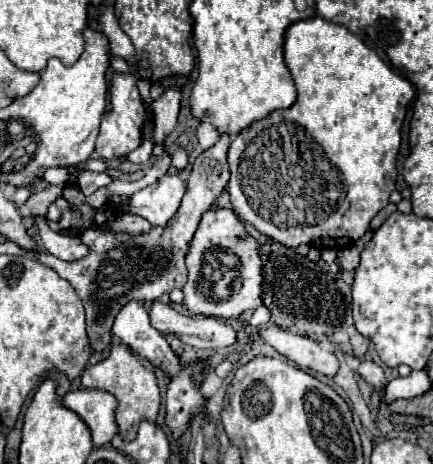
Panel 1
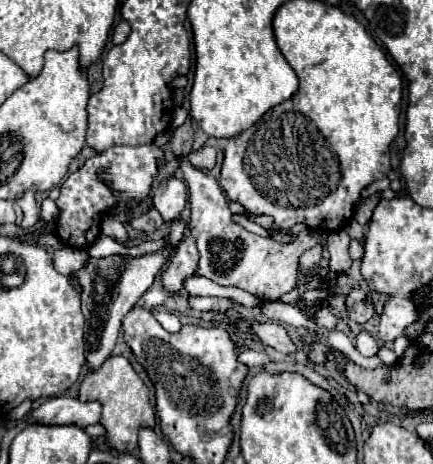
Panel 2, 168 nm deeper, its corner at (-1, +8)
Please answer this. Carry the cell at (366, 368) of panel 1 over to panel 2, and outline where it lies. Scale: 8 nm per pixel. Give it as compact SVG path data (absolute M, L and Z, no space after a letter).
M361 332L361 334L357 336L355 348L357 348L363 356L377 356L377 352L379 352L379 346L377 346L375 338L373 338L371 334L367 334L367 332Z

